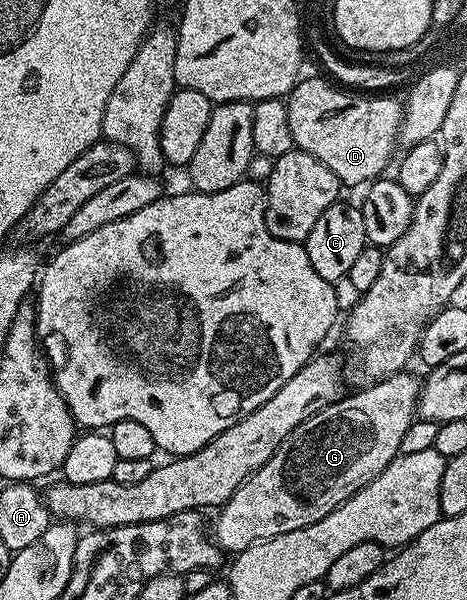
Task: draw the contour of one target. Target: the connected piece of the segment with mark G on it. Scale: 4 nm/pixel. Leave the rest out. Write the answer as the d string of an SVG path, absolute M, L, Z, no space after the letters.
M403 370L369 385L363 392L343 395L334 404L324 406L312 418L308 418L232 494L227 504L217 509L218 521L212 524L212 536L219 548L226 554L243 552L261 540L276 538L276 534L288 534L288 530L300 530L304 526L312 526L312 522L320 522L320 518L328 518L336 506L348 502L356 490L364 490L372 478L376 478L400 455L401 443L408 428L414 424L418 414L418 396L422 392L419 377L414 377L410 370Z

